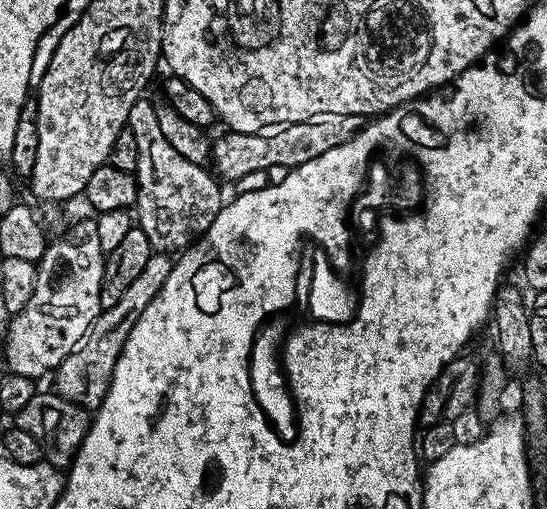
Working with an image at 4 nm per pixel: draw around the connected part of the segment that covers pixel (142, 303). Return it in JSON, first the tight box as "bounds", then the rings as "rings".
{"bounds":[54,253,172,412],"rings":[[[152,253],[151,258],[145,263],[145,268],[129,284],[129,289],[121,295],[121,300],[113,304],[113,308],[102,311],[91,329],[87,331],[86,338],[76,346],[69,356],[54,371],[54,393],[69,400],[74,406],[88,412],[98,410],[99,405],[105,400],[105,392],[109,392],[109,384],[113,380],[113,368],[117,364],[117,356],[121,356],[121,348],[125,348],[125,340],[129,340],[129,332],[133,332],[133,324],[149,308],[149,300],[161,292],[161,284],[165,284],[171,271],[172,259],[166,254]]]}

